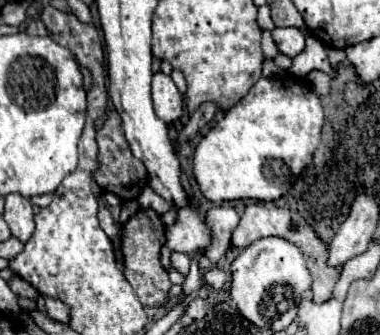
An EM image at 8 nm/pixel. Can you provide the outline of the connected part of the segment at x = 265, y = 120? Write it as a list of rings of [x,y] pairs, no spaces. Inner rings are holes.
[[[263,77],[199,141],[193,173],[201,193],[215,205],[233,199],[275,201],[283,197],[313,161],[325,115],[319,95],[293,77]]]

